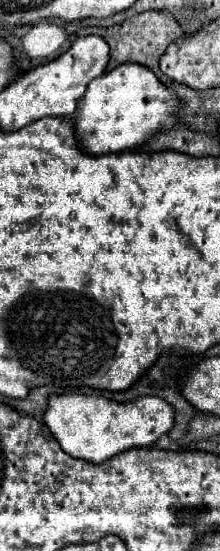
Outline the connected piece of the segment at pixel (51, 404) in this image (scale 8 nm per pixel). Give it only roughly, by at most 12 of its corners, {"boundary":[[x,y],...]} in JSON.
{"boundary":[[159,396],[47,398],[69,456],[101,464],[173,426]]}

